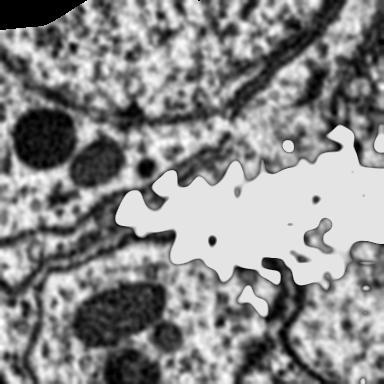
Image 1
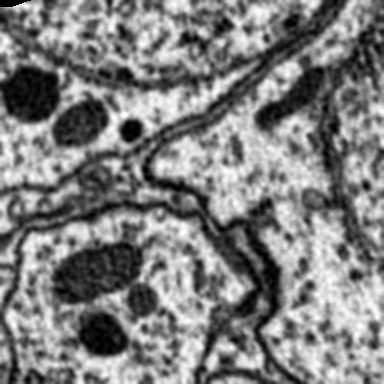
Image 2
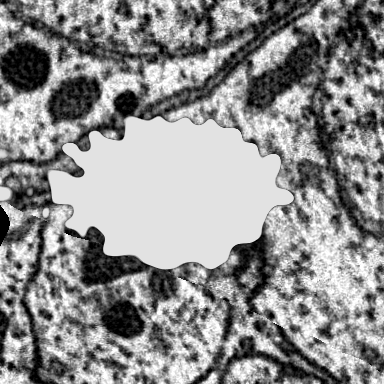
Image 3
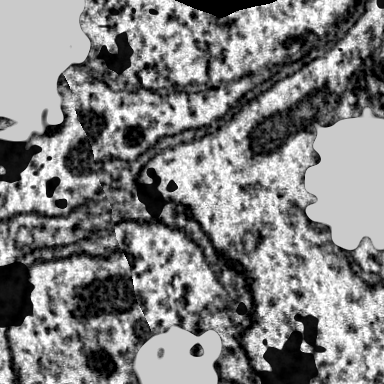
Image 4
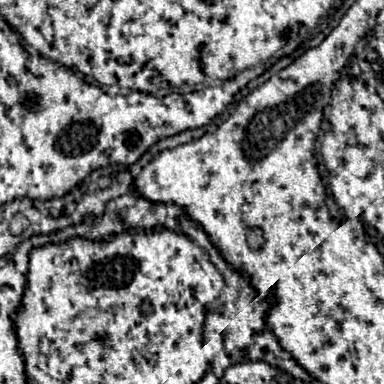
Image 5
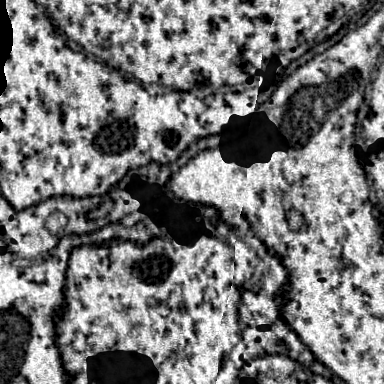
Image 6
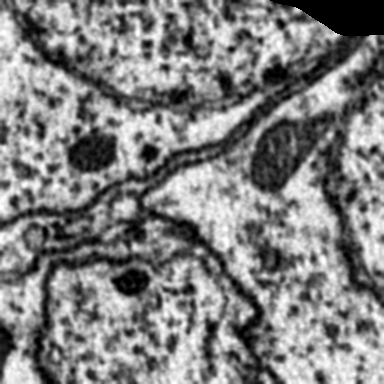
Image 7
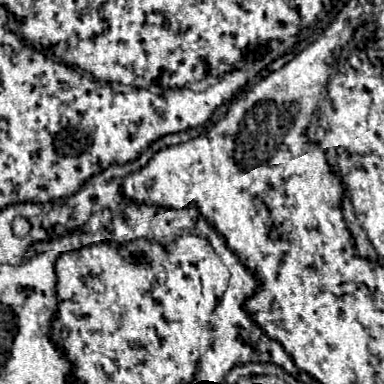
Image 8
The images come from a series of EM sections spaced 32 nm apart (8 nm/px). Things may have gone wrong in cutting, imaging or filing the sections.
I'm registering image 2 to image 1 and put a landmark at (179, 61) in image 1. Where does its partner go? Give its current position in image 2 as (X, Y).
(171, 25)

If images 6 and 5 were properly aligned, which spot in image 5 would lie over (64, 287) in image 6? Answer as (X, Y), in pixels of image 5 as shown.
(28, 292)

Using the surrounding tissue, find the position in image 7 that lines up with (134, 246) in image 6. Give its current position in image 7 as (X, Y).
(111, 260)

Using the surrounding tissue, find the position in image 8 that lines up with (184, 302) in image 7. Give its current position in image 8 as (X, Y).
(190, 276)

